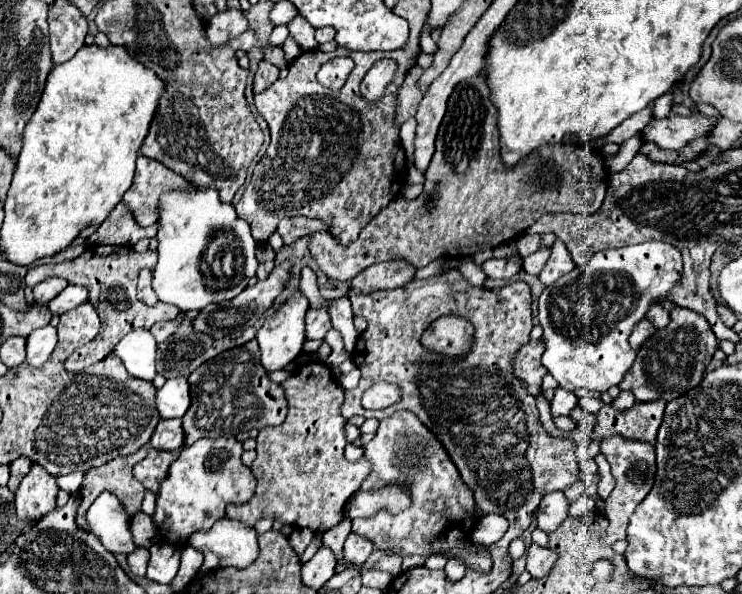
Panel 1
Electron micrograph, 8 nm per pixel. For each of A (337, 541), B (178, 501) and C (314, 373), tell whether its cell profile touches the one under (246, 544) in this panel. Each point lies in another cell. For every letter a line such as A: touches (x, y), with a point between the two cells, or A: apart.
A: apart
B: touches (204, 530)
C: touches (238, 521)

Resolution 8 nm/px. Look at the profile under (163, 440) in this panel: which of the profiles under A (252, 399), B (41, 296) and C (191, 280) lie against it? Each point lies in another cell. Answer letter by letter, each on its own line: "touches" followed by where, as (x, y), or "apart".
A: touches (183, 431)
B: apart
C: apart

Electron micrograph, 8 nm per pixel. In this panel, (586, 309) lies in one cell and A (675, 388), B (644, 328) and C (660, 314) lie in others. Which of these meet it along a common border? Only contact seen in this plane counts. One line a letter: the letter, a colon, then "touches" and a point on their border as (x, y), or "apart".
A: touches (628, 369)
B: touches (630, 334)
C: touches (648, 308)

